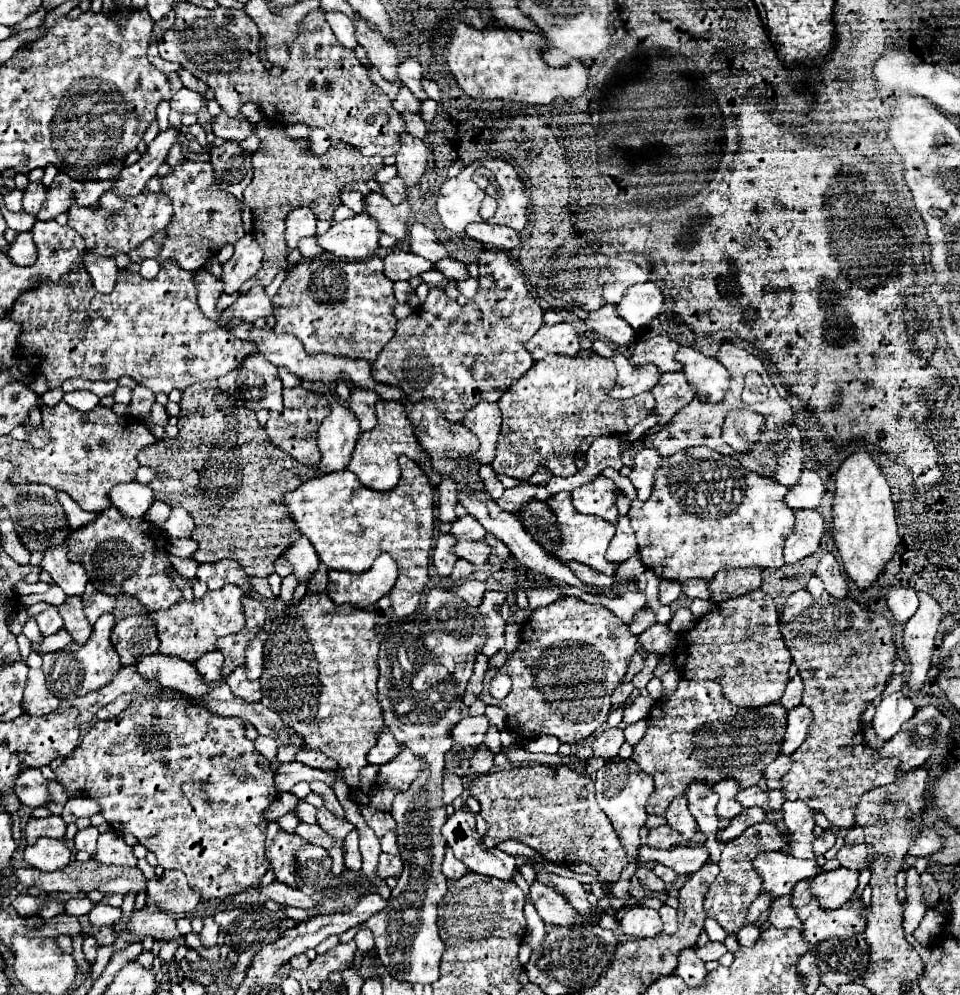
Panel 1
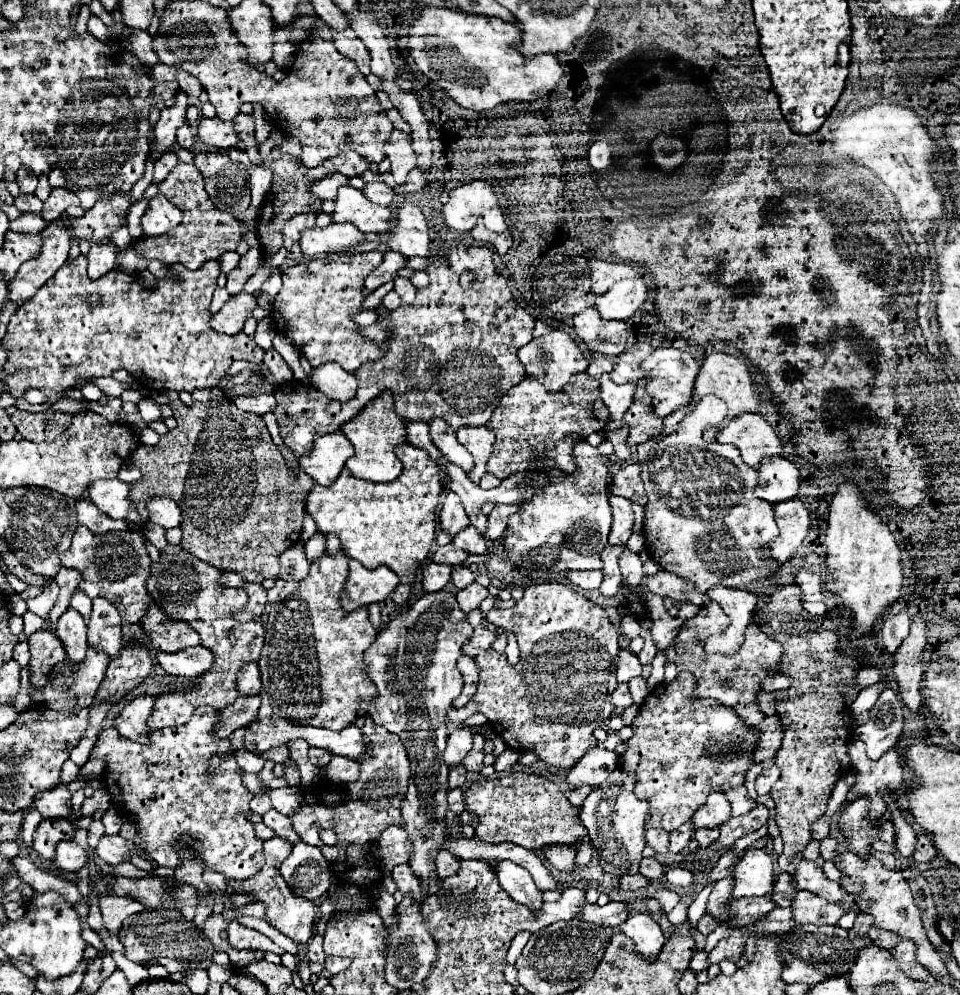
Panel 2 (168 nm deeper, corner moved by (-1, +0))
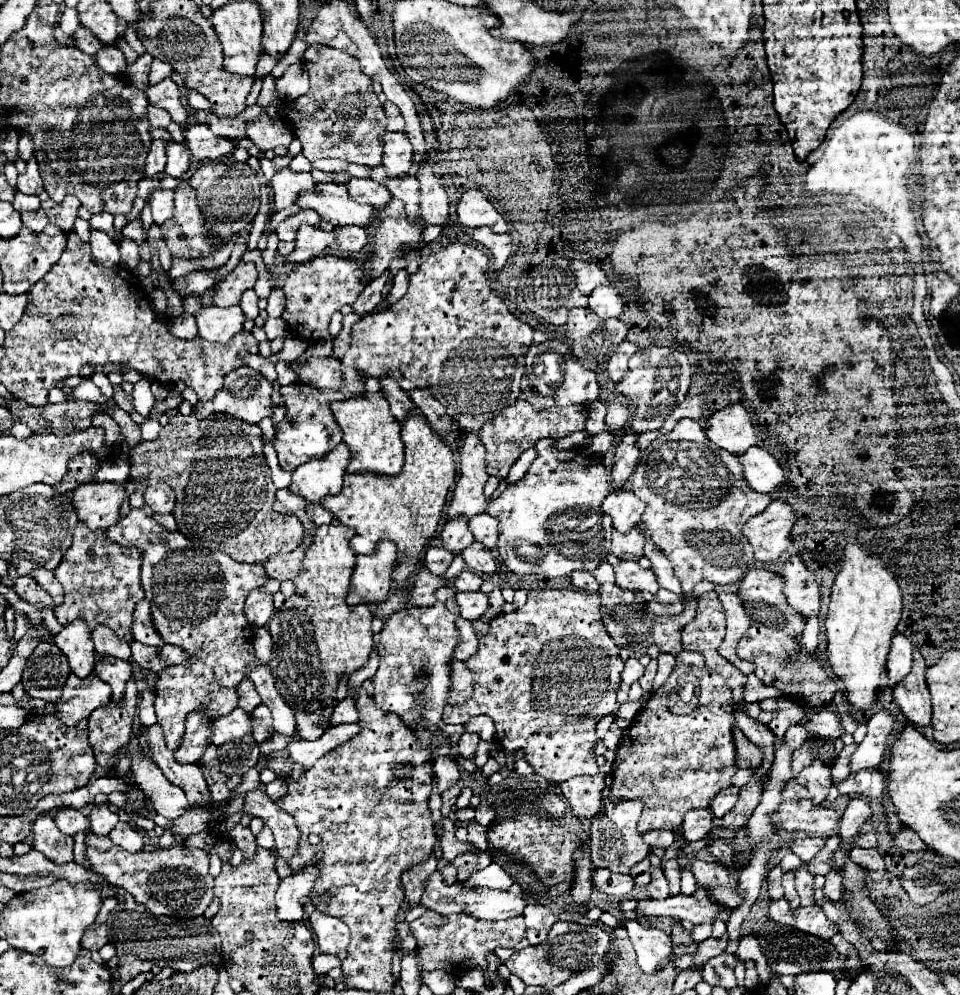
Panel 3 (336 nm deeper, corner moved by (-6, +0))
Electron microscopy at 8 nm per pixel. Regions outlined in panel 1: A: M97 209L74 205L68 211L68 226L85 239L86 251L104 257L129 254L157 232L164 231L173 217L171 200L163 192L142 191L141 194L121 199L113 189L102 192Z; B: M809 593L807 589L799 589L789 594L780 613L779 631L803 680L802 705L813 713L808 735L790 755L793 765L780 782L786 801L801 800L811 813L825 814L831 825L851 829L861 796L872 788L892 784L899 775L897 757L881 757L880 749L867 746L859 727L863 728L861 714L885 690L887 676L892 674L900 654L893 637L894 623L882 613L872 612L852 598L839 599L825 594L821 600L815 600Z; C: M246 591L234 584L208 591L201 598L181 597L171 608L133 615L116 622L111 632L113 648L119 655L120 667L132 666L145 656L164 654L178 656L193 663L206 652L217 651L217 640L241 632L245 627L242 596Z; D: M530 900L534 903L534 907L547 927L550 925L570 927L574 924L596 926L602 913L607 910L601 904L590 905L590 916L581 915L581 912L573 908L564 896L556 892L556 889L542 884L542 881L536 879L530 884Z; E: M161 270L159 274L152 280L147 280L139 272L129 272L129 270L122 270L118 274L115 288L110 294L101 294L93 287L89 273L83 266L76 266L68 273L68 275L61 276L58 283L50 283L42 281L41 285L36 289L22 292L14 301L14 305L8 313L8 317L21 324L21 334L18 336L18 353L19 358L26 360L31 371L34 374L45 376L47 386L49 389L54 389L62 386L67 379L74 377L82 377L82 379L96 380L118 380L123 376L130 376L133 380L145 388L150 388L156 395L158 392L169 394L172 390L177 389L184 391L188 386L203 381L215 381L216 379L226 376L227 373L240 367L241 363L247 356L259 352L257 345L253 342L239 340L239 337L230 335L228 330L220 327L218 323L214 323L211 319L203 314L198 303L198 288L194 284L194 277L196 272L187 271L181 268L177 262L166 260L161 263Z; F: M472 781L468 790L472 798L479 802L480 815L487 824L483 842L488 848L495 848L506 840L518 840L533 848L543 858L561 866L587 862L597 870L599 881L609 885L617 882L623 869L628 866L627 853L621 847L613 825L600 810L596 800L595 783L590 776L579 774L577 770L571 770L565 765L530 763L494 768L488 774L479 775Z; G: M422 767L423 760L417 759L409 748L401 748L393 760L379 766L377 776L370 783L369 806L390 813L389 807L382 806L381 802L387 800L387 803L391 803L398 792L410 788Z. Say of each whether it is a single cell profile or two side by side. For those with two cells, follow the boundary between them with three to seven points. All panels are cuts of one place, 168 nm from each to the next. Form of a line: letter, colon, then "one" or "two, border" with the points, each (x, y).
A: one
B: one
C: two, border (150, 613), (149, 616), (155, 626), (158, 638), (158, 652)
D: one
E: one
F: one
G: one

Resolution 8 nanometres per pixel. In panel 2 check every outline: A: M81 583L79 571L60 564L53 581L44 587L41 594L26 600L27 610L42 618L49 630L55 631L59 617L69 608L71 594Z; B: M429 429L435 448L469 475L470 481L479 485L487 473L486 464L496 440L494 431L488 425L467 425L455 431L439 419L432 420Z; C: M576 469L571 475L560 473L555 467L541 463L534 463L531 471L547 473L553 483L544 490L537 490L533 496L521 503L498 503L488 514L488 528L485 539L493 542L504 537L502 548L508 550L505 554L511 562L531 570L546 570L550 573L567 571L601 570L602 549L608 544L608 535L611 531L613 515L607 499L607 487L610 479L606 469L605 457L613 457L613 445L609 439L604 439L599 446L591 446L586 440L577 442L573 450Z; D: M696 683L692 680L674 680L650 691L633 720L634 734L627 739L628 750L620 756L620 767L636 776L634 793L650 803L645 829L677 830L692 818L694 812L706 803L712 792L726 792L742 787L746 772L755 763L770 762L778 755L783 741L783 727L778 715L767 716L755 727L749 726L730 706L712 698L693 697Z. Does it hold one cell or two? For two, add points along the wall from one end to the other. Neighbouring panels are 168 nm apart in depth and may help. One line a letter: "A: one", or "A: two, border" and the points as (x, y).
A: two, border (54, 580), (58, 587), (58, 592), (49, 613), (49, 624)
B: two, border (455, 431), (455, 438), (473, 459), (473, 468), (469, 474)
C: two, border (521, 503), (521, 507), (507, 520), (503, 535)
D: two, border (754, 728), (760, 733), (756, 749), (753, 752), (753, 760), (755, 762)

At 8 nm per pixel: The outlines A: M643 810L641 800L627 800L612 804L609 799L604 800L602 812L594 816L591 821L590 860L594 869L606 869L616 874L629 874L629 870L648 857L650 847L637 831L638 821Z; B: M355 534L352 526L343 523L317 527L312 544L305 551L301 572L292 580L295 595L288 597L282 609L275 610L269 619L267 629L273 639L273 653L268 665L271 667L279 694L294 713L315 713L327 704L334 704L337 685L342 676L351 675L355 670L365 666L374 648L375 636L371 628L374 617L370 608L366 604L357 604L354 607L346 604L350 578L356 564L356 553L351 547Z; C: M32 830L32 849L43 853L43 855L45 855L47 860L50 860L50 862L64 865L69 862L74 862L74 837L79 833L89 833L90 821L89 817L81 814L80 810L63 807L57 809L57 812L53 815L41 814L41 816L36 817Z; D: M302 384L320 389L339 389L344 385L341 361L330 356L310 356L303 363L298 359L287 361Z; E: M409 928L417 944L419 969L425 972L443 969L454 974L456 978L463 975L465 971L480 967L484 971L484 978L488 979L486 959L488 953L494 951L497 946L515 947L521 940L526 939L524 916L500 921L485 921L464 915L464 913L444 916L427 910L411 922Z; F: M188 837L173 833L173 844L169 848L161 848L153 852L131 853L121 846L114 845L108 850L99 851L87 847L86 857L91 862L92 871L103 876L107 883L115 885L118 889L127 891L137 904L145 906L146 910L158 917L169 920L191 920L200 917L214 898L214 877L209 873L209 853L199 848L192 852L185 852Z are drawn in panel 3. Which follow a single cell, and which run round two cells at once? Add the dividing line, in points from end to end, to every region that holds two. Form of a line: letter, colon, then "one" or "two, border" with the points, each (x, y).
A: one
B: one
C: two, border (53, 815), (55, 824), (64, 833), (73, 837)
D: one
E: one
F: one

